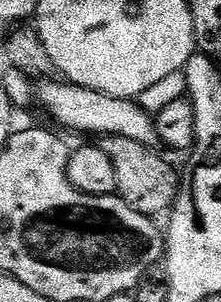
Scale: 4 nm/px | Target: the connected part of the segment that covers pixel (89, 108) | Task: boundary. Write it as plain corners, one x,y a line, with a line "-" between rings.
47,77
38,84
35,95
47,115
55,123
68,127
71,131
80,131
83,135
116,135
129,141
137,141
146,147
155,147
159,143
154,118
143,111
138,102
129,99
109,97
100,91
79,87
74,81
58,81

